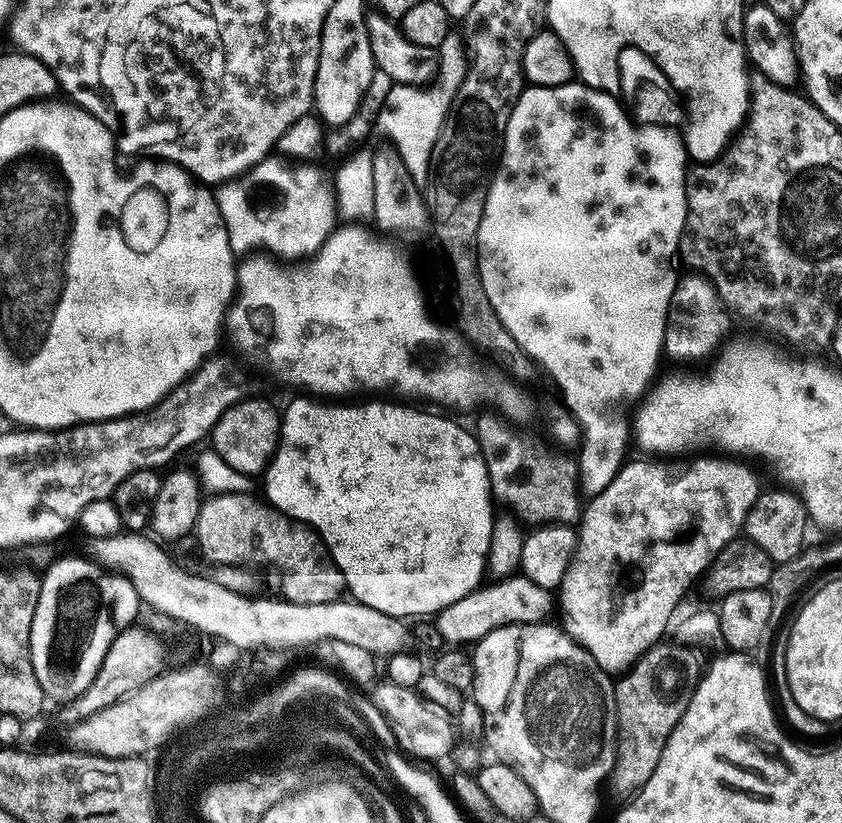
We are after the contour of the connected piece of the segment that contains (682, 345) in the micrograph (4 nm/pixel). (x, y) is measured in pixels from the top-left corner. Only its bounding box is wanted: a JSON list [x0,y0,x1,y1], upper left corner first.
[664,274,730,360]

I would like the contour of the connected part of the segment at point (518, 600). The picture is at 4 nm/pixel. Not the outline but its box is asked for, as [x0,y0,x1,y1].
[434,574,554,646]

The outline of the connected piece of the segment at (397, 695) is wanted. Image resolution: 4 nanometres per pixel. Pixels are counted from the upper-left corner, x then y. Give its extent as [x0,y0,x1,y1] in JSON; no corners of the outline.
[370,678,454,762]

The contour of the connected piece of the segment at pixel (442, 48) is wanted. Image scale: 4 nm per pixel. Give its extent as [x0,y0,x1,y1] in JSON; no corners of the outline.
[382,34,468,186]

